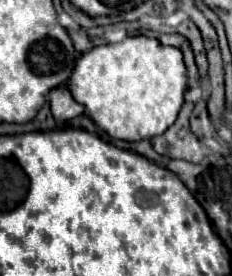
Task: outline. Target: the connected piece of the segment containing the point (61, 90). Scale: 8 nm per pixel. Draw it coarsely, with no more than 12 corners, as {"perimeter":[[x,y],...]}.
{"perimeter":[[66,85],[50,91],[50,107],[58,127],[84,113]]}

